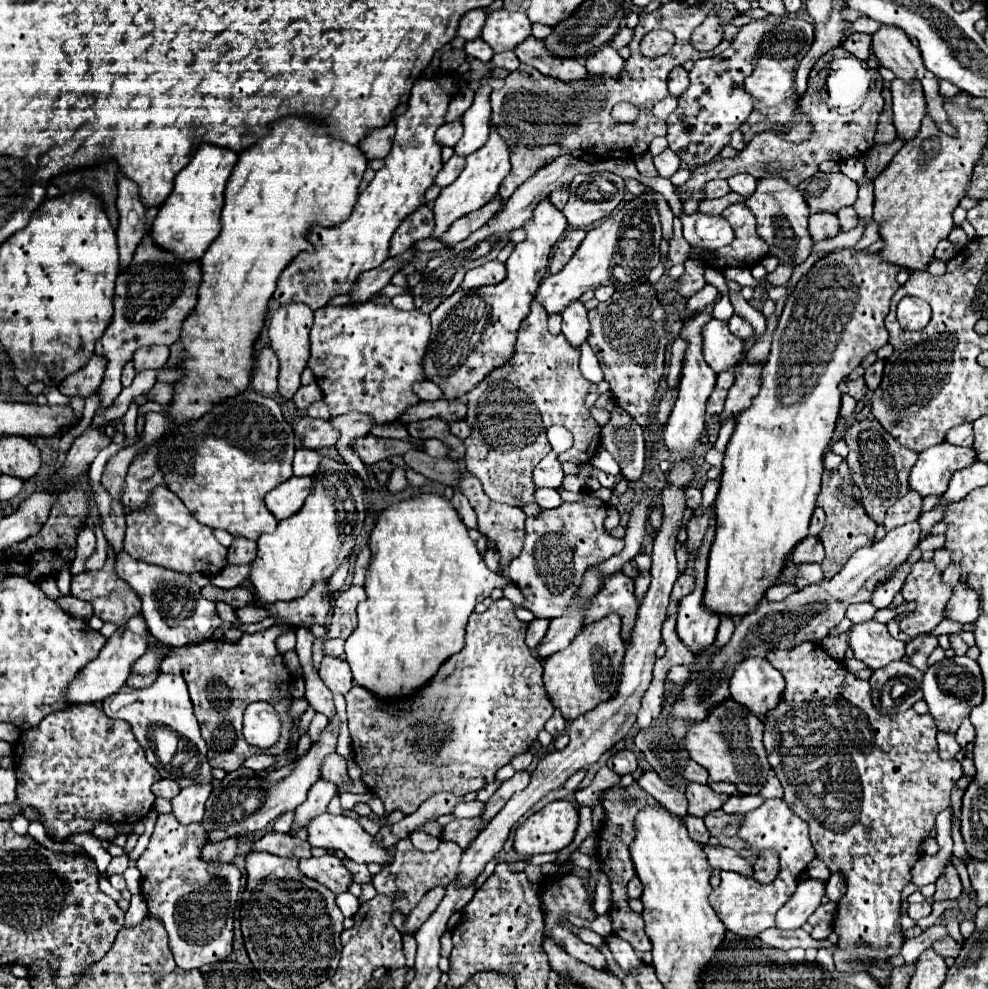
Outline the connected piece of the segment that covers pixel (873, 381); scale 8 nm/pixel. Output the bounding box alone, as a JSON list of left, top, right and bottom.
[865,360,885,390]

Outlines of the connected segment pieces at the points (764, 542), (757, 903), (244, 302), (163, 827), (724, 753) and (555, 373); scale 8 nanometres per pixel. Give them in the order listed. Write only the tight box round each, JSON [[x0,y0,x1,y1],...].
[[705,250,899,616],[709,800,815,938],[165,116,367,434],[137,814,241,970],[685,698,771,794],[465,300,601,506]]

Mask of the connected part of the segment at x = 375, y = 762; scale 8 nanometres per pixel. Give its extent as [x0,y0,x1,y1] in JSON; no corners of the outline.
[345,598,553,816]

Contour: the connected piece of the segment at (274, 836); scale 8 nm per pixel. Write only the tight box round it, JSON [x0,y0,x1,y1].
[251,832,311,858]

